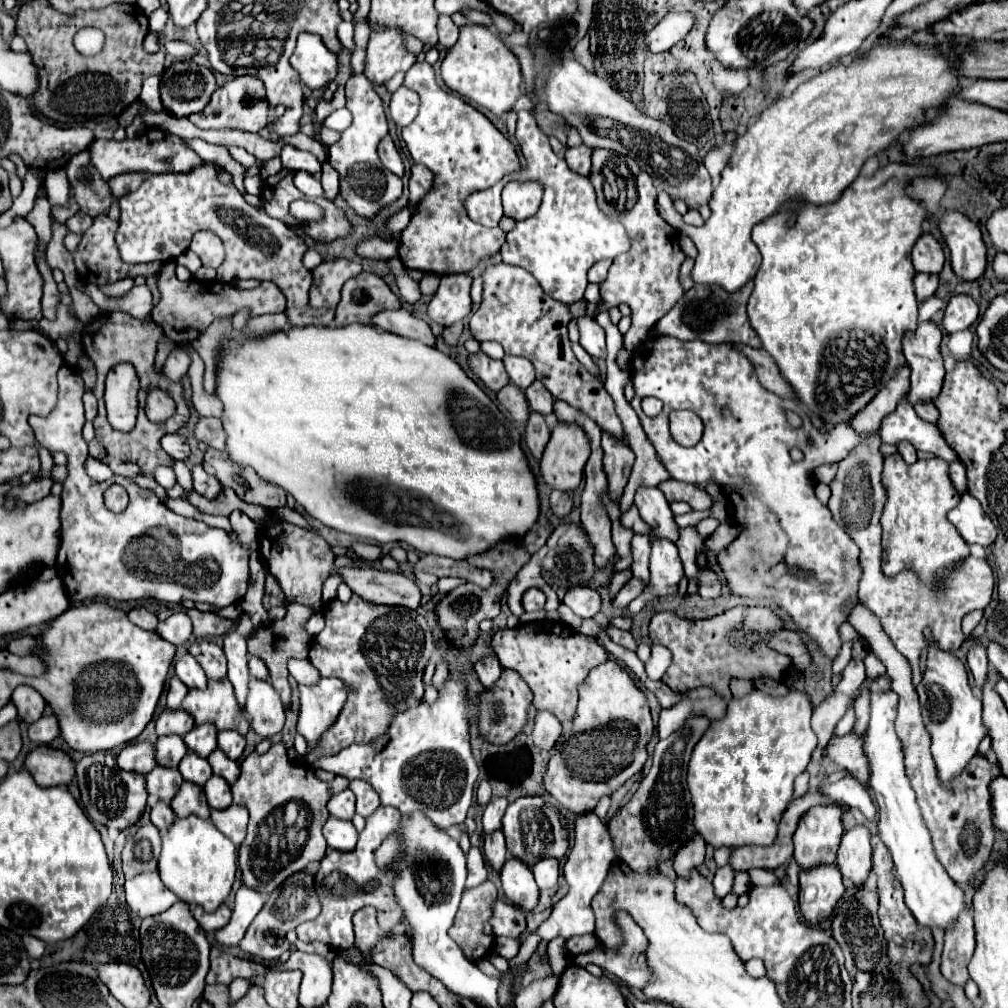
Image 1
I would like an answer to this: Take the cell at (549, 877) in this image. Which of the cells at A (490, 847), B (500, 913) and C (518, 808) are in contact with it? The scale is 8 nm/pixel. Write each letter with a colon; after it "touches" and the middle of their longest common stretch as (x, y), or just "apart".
A: apart
B: apart
C: touches (546, 856)

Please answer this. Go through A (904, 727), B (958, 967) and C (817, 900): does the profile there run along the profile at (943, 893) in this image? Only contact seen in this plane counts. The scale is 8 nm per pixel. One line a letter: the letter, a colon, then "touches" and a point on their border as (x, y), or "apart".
A: touches (916, 793)
B: touches (956, 919)
C: apart

